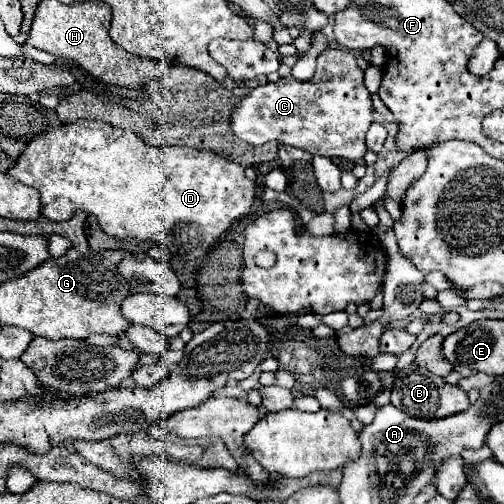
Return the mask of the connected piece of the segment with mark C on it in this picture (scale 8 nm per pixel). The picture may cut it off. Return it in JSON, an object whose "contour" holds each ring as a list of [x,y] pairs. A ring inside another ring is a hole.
{"contour":[[[327,48],[317,56],[317,70],[309,82],[299,82],[293,76],[289,76],[289,78],[279,78],[277,82],[269,82],[255,88],[235,108],[231,126],[239,140],[255,144],[255,146],[277,140],[287,146],[305,150],[309,154],[319,154],[327,158],[345,158],[345,160],[357,162],[367,152],[365,134],[373,122],[371,112],[373,112],[371,94],[367,92],[363,84],[363,70],[359,70],[357,58],[353,56],[353,52],[343,48]]]}

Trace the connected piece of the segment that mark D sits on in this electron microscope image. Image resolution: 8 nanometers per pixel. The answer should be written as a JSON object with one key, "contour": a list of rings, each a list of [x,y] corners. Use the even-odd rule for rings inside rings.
{"contour":[[[79,120],[39,134],[29,142],[7,174],[41,192],[41,212],[49,220],[67,220],[71,212],[83,210],[97,216],[101,228],[109,236],[151,240],[181,260],[205,256],[219,234],[225,232],[233,220],[249,212],[255,198],[255,184],[245,176],[243,166],[221,160],[215,152],[187,146],[149,146],[131,130],[93,120]],[[107,204],[109,210],[101,212],[101,206]]]}

